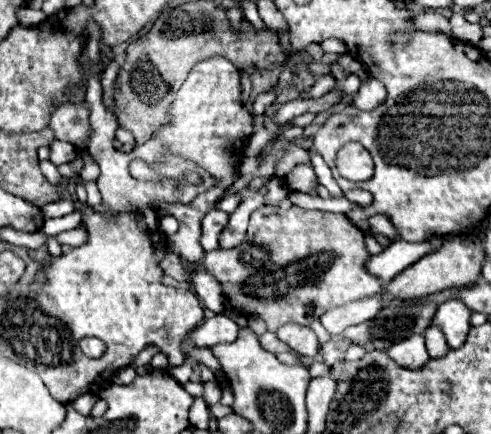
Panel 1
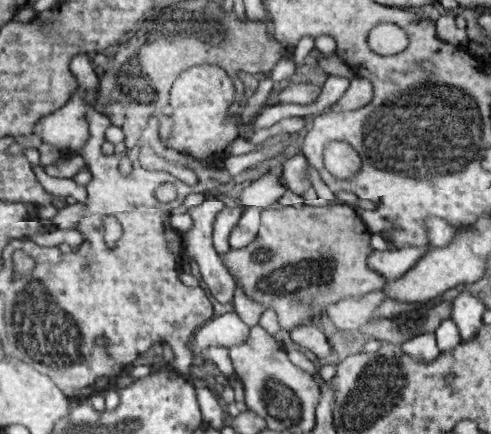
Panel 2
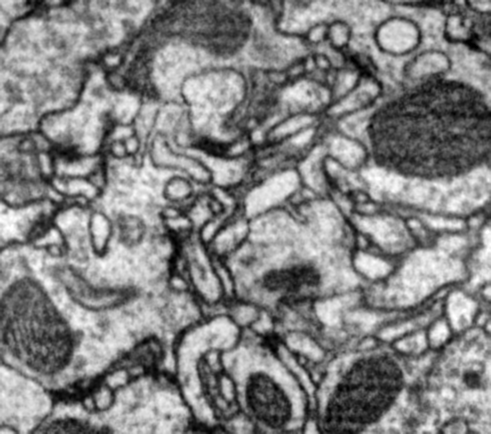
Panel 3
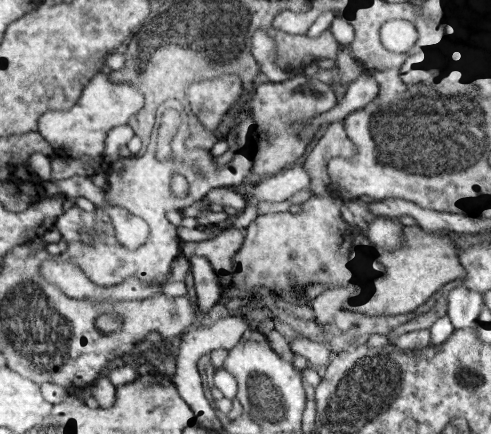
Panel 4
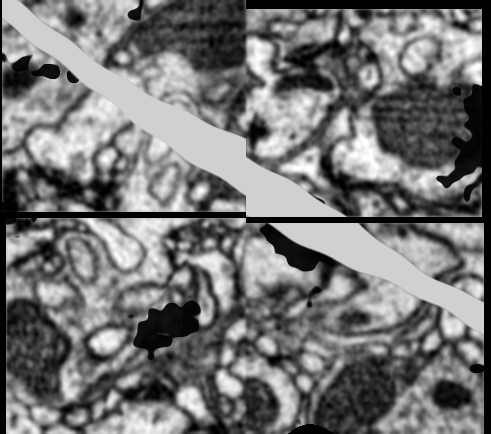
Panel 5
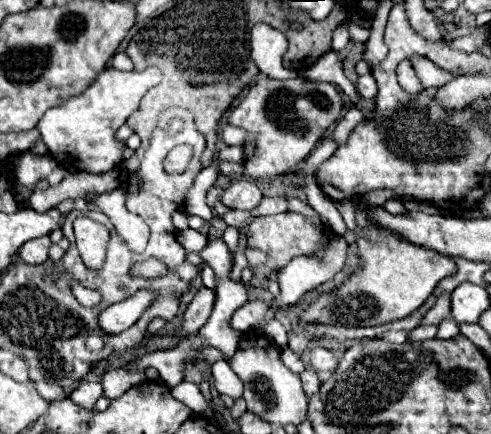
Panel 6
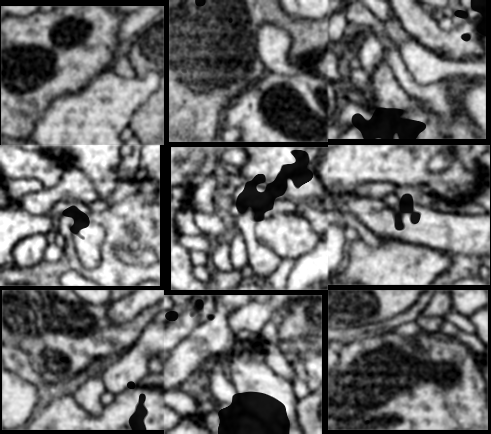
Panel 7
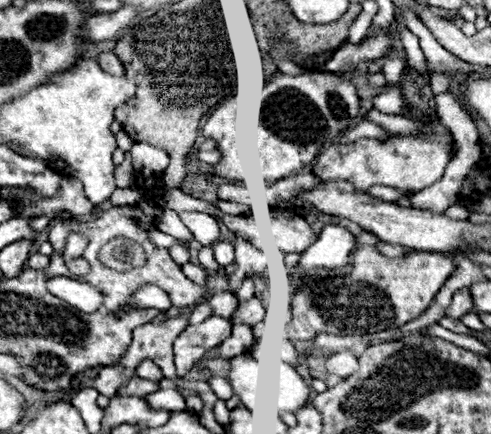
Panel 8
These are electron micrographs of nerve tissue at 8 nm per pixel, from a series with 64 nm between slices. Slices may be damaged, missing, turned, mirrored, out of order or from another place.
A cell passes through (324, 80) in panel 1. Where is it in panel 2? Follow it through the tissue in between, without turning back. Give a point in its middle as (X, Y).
(304, 95)

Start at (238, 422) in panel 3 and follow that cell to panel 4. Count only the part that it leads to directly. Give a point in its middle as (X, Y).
(242, 427)

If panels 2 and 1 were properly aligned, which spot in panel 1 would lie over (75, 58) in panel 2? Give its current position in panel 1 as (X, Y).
(86, 56)

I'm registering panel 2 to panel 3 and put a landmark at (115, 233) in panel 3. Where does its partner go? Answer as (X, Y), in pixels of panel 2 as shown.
(126, 231)

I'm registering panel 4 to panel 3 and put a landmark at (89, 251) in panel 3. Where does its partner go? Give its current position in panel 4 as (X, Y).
(89, 251)

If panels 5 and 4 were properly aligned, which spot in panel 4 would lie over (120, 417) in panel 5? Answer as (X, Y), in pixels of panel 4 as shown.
(121, 408)

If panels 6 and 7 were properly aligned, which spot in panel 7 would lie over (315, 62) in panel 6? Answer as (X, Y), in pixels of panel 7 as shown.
(320, 58)

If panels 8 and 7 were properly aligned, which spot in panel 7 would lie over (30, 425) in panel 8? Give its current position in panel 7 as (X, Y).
(34, 420)

